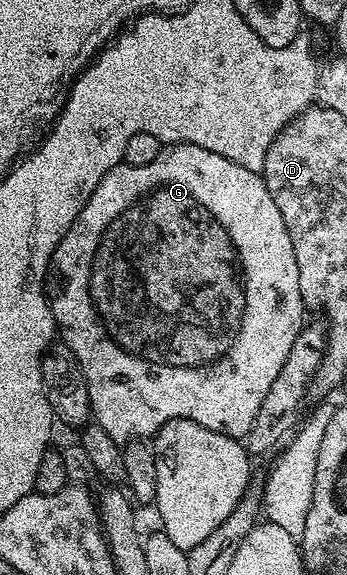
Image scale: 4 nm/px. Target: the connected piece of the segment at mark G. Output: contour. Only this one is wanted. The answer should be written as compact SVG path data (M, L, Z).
M173 143L165 146L150 165L132 167L129 163L121 161L117 167L110 169L110 173L106 173L106 177L102 177L102 181L98 181L98 185L94 189L94 193L90 193L82 213L78 213L74 225L70 225L70 229L66 229L66 237L62 237L62 241L58 241L58 249L54 249L46 276L46 294L59 338L70 349L70 353L74 353L78 365L82 365L86 385L92 391L92 419L119 445L127 445L141 437L155 436L156 430L162 425L166 425L166 421L171 419L198 421L198 425L206 425L206 429L214 429L223 435L232 436L233 439L243 440L248 434L250 425L254 425L254 417L258 417L258 408L262 406L262 400L266 398L266 392L270 389L270 385L274 385L278 373L282 373L282 364L294 346L298 333L306 326L306 318L304 319L306 308L302 289L298 285L298 261L294 261L294 245L290 241L290 233L286 233L286 221L282 221L282 213L278 209L278 205L274 205L274 197L270 197L270 189L266 189L263 178L257 172L242 169L242 165L234 165L234 161L226 161L226 157L218 157L218 153L210 153L210 149L202 149L202 145L190 145L189 143Z

